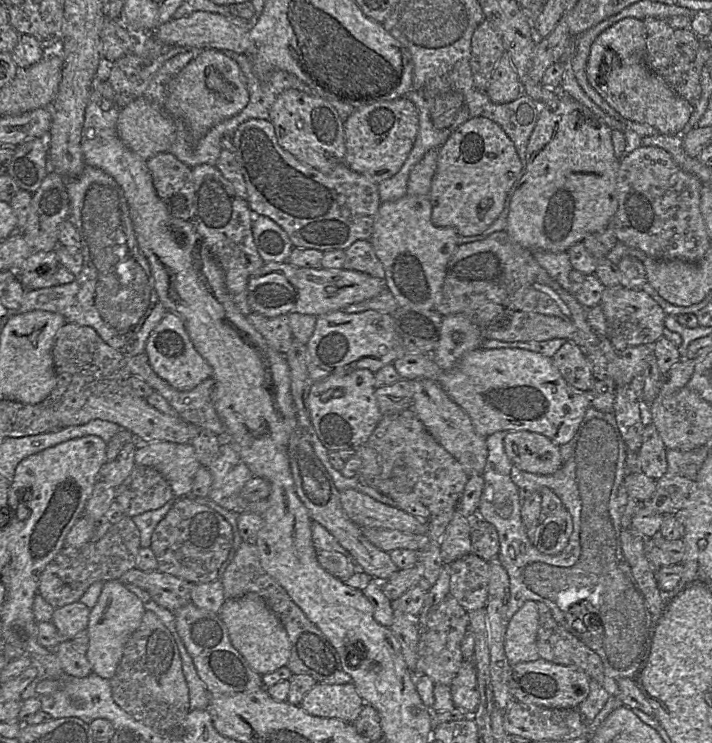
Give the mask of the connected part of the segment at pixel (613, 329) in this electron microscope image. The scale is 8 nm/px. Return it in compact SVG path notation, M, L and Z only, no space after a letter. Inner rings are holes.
M620 284L606 288L600 303L607 326L607 337L617 352L638 345L652 345L663 337L666 313L645 291L626 289Z

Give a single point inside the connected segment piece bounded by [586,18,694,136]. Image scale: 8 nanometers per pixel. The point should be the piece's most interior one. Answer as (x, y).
(616, 69)

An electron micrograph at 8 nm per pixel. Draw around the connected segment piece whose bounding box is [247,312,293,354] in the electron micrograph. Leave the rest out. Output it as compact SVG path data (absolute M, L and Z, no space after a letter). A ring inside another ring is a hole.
M250 312L247 319L275 351L284 354L288 350L293 340L288 315L268 318L257 312Z

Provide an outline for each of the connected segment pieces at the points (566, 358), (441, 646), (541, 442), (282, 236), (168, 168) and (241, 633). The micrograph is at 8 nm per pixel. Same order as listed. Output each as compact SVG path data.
M572 342L564 343L552 361L567 384L583 392L592 390L594 378L590 364L579 346Z
M451 596L446 597L436 608L420 633L418 643L419 659L416 665L417 675L427 675L434 684L450 686L461 664L465 660L461 651L461 643L469 625L468 612Z
M508 431L504 448L510 461L524 472L550 475L563 464L560 447L540 433Z
M257 215L252 223L252 234L257 250L265 262L287 261L294 245L286 231L275 221Z
M170 152L158 153L146 160L154 188L170 213L190 220L195 210L192 168Z
M247 593L239 598L227 599L218 614L228 630L231 644L259 675L272 673L288 664L291 645L287 632L258 594Z

